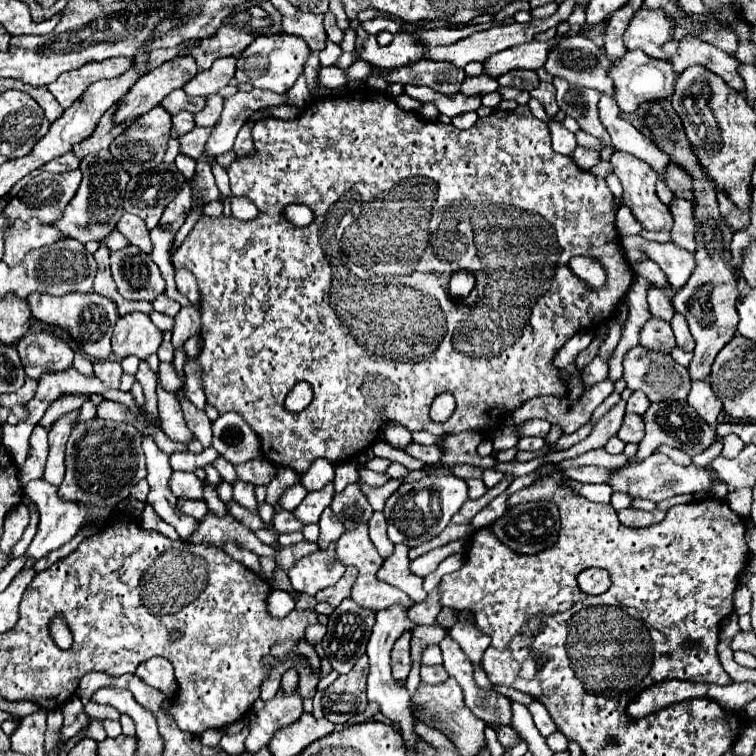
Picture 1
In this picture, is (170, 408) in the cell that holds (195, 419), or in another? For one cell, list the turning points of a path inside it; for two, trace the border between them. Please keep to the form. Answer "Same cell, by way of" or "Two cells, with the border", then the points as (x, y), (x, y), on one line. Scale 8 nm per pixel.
Two cells, with the border (177, 395), (186, 424), (195, 437)

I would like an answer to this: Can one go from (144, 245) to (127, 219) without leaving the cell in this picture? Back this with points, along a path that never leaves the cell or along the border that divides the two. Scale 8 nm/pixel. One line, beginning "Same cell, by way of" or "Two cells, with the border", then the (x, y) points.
Same cell, by way of (129, 232)

